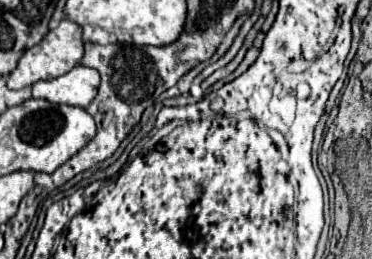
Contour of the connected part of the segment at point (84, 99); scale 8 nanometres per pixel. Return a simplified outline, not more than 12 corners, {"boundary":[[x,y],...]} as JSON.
{"boundary":[[76,65],[58,79],[32,85],[34,99],[88,107],[100,75]]}

